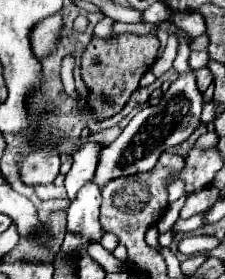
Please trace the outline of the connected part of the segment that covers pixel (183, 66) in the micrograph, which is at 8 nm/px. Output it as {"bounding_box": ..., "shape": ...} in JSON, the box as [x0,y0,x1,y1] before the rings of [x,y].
{"bounding_box":[173,36,193,73],"shape":[[[178,36],[179,39],[179,47],[178,47],[178,54],[175,58],[175,61],[173,63],[173,68],[178,73],[189,73],[193,70],[189,66],[188,59],[191,52],[191,49],[187,42],[183,40],[181,36]]]}

